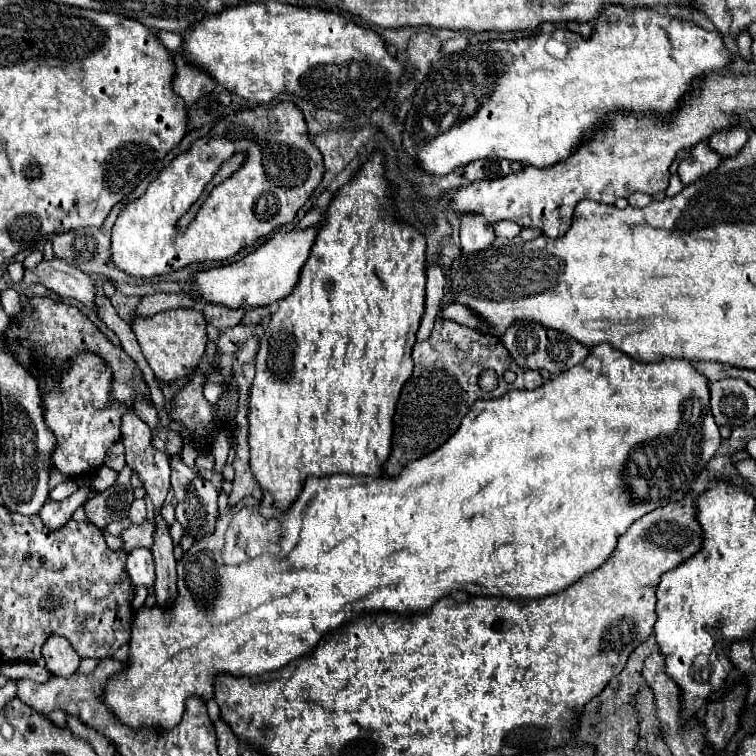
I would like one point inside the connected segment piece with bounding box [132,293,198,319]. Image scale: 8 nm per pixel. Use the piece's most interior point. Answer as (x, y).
(151, 304)

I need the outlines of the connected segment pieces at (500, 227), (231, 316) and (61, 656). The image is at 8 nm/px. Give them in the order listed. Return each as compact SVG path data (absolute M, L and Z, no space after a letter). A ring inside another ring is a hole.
M498 221L498 223L494 223L494 231L496 231L496 237L512 239L520 233L520 227L516 223L510 223L510 221Z
M204 305L204 315L208 319L208 333L212 333L210 341L214 343L224 329L236 327L240 323L244 309L228 309L222 305Z
M50 635L42 647L42 657L46 661L46 667L60 677L70 677L72 673L76 673L78 665L80 665L80 657L78 653L74 653L72 645L68 641L64 641L64 637L60 635Z

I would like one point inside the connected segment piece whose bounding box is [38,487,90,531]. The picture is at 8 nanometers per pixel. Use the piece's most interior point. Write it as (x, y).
(55, 514)

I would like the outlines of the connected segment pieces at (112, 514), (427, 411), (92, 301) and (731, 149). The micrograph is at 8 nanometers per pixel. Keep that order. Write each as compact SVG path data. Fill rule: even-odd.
M114 483L110 489L92 495L88 499L88 503L84 505L84 511L86 511L86 517L90 523L104 529L112 521L120 521L120 519L128 517L128 509L130 509L132 501L134 501L132 485L128 491Z
M436 319L430 337L414 345L412 359L414 359L414 373L404 383L398 405L396 405L396 413L394 413L392 453L388 461L384 463L384 473L388 477L398 475L408 461L420 459L436 451L446 439L450 439L454 431L460 427L462 417L474 405L474 401L496 399L514 389L538 389L542 385L540 373L520 369L512 361L510 353L504 349L498 337L492 337L478 329L462 327L452 321ZM486 369L494 369L498 375L498 387L492 393L484 393L478 387L478 377ZM506 371L516 373L516 381L512 385L508 385L502 379Z
M60 259L42 261L34 271L24 271L24 283L40 283L64 299L80 301L82 305L86 305L86 309L98 315L96 287L92 279L74 265L68 265Z
M734 127L724 133L712 135L708 145L714 153L718 153L722 159L726 159L726 157L736 157L740 153L740 149L746 145L746 141L748 141L748 131L744 127Z

